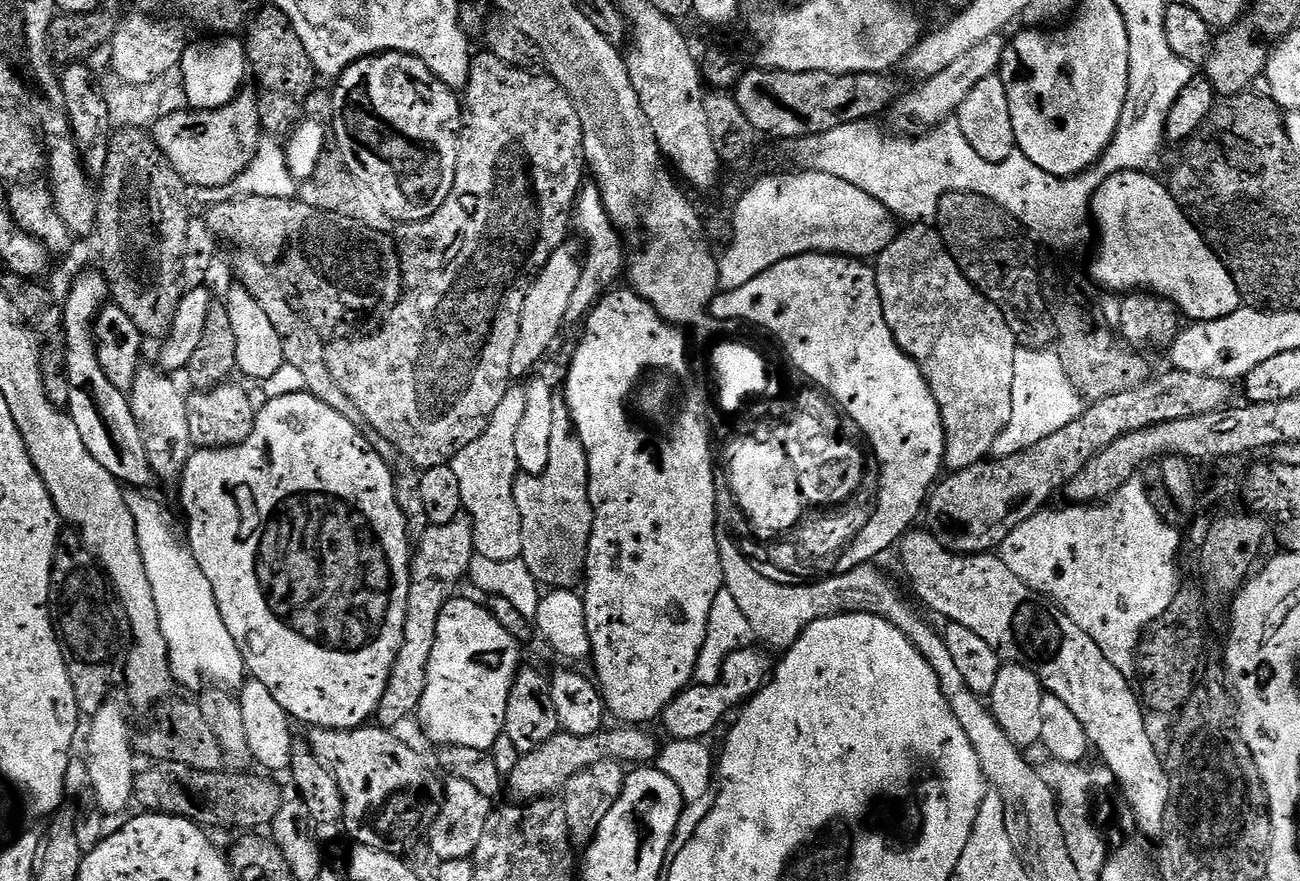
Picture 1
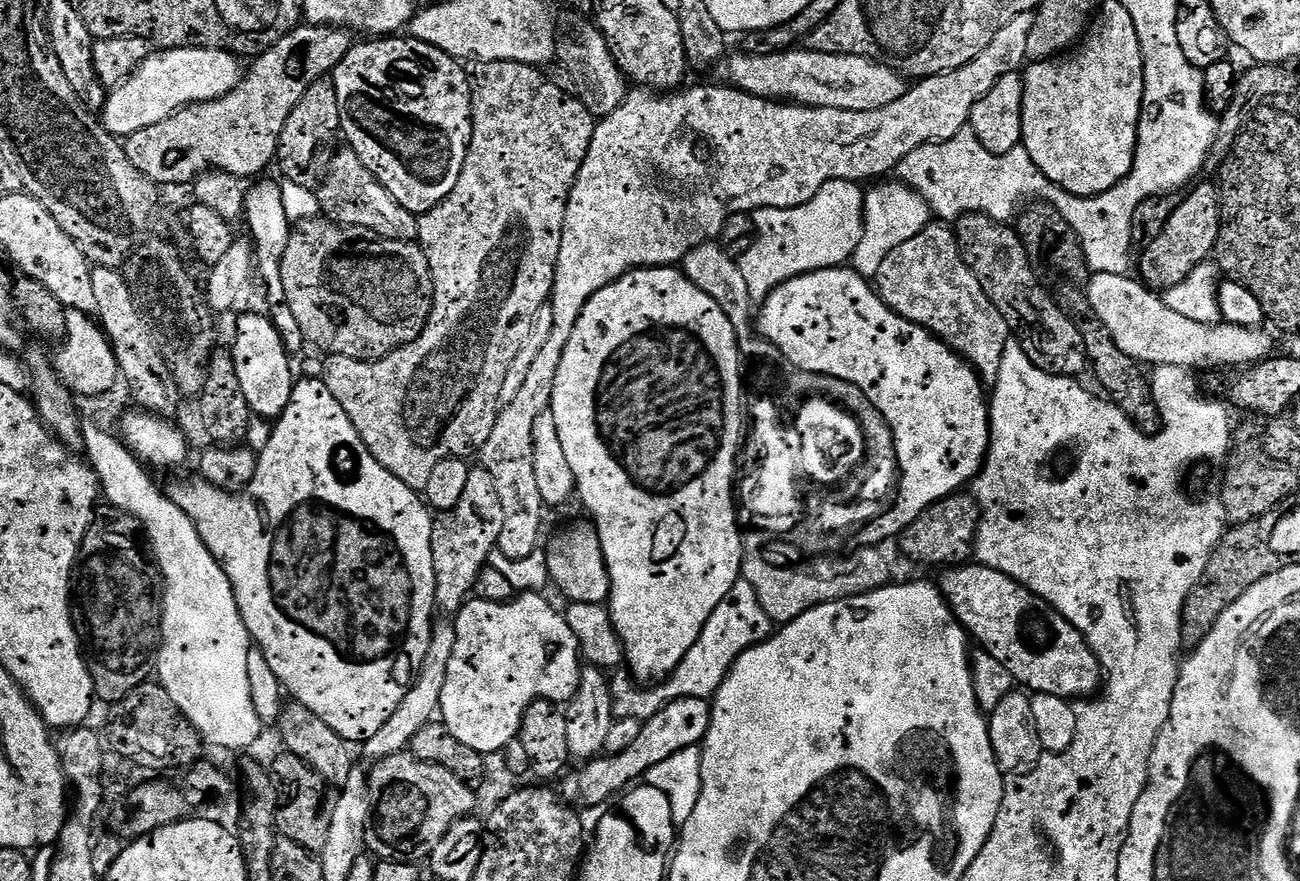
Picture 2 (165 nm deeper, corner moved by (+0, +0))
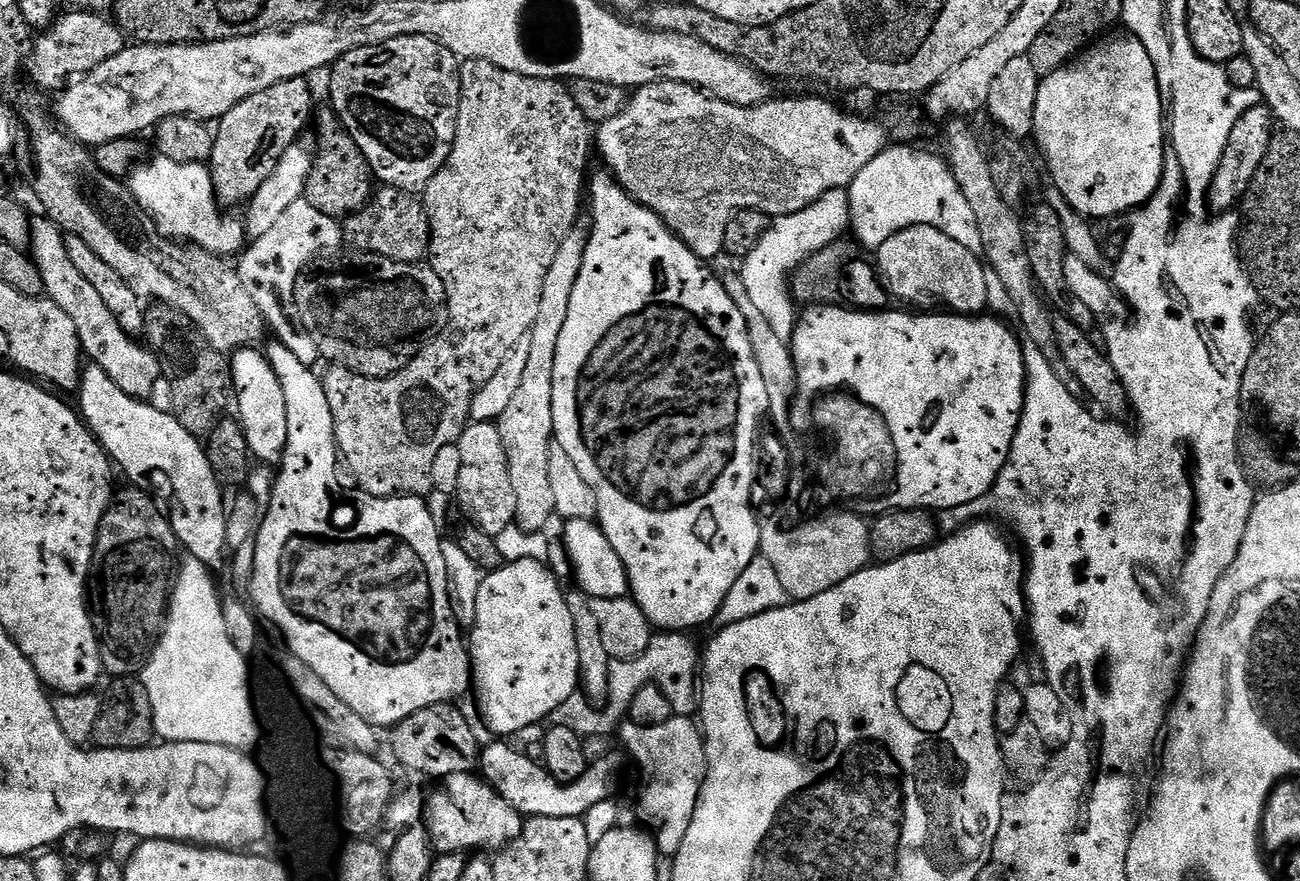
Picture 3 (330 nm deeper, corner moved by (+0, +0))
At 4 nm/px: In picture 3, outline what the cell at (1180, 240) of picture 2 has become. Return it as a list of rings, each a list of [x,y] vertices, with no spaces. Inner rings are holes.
[[[1263,102],[1246,110],[1246,114],[1242,114],[1242,118],[1234,122],[1234,130],[1230,130],[1230,138],[1226,138],[1226,150],[1218,162],[1208,191],[1208,206],[1213,213],[1223,214],[1233,211],[1247,196],[1254,174],[1258,174],[1258,166],[1262,166],[1266,154],[1274,143],[1272,124],[1274,125],[1272,112]]]

